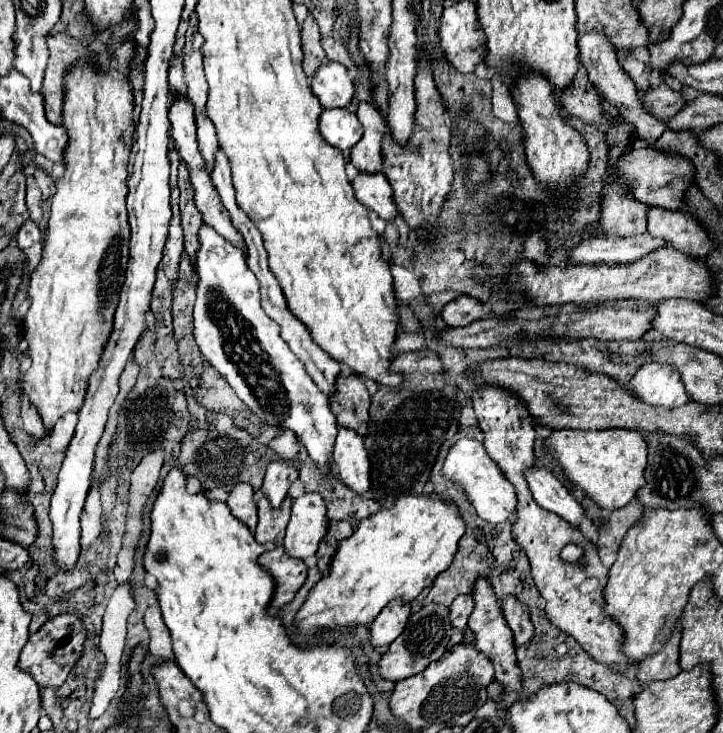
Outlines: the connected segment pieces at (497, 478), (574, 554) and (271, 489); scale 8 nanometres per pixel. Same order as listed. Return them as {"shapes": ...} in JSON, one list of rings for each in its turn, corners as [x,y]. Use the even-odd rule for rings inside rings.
{"shapes":[[[[462,438],[458,440],[452,450],[448,452],[448,458],[444,462],[444,476],[462,484],[470,502],[474,504],[478,516],[490,524],[500,524],[506,522],[514,512],[516,512],[516,488],[514,484],[510,484],[504,476],[504,472],[500,472],[498,464],[488,456],[488,452],[484,450],[482,442],[474,440],[474,438]]],[[[570,542],[570,544],[566,544],[566,546],[562,548],[560,556],[562,556],[562,560],[568,560],[568,562],[582,562],[584,550],[582,550],[580,546],[576,546],[574,542]]],[[[270,462],[268,464],[268,472],[262,484],[262,492],[268,496],[270,504],[274,508],[278,508],[278,504],[284,500],[284,496],[288,494],[290,484],[298,478],[298,468],[292,466],[298,462]]]]}

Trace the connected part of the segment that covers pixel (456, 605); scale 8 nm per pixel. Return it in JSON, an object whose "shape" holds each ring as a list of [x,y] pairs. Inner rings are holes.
{"shape":[[[470,594],[458,596],[450,606],[450,622],[452,622],[452,626],[458,628],[458,630],[466,630],[468,628],[466,622],[468,622],[468,618],[472,614],[472,608],[474,608],[474,600],[472,600]]]}

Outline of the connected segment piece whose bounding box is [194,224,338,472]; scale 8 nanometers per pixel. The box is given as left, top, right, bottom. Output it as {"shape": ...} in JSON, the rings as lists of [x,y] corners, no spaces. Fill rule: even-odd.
{"shape":[[[204,224],[200,228],[196,274],[200,280],[194,304],[194,340],[200,352],[262,422],[290,428],[306,446],[310,458],[326,472],[338,434],[336,418],[330,412],[328,398],[280,338],[278,324],[262,310],[258,280],[250,272],[244,252]]]}

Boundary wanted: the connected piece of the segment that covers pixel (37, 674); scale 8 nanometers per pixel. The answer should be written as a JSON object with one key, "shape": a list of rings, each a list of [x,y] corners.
{"shape":[[[62,612],[54,618],[50,618],[36,634],[32,634],[26,642],[26,646],[20,652],[20,668],[30,672],[32,678],[38,682],[38,686],[62,686],[82,656],[82,646],[86,640],[86,628],[82,624],[82,618],[76,612]]]}

